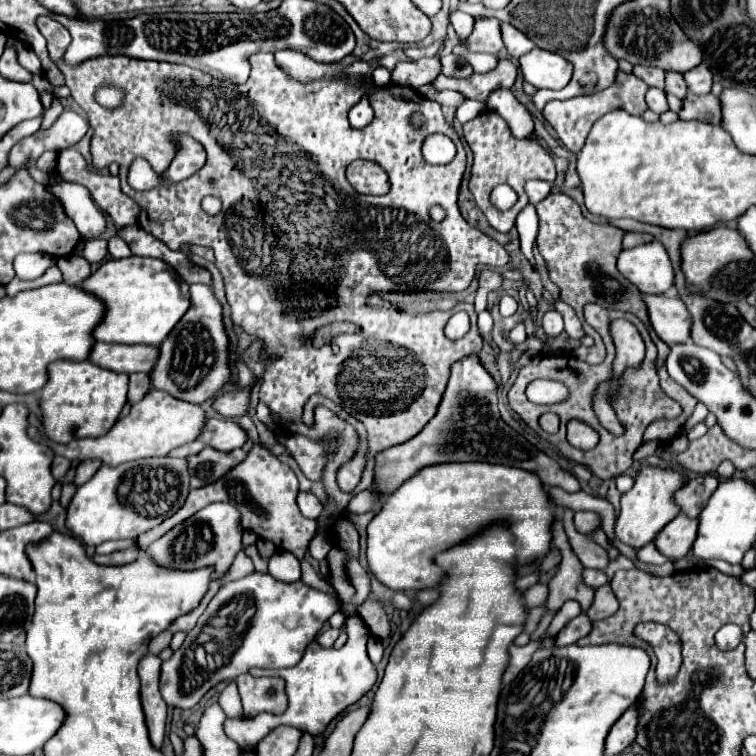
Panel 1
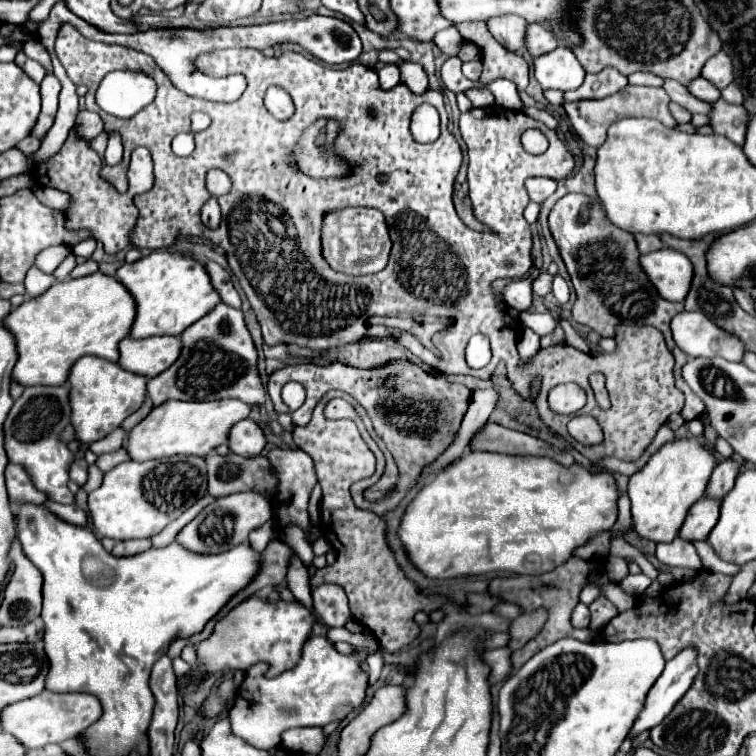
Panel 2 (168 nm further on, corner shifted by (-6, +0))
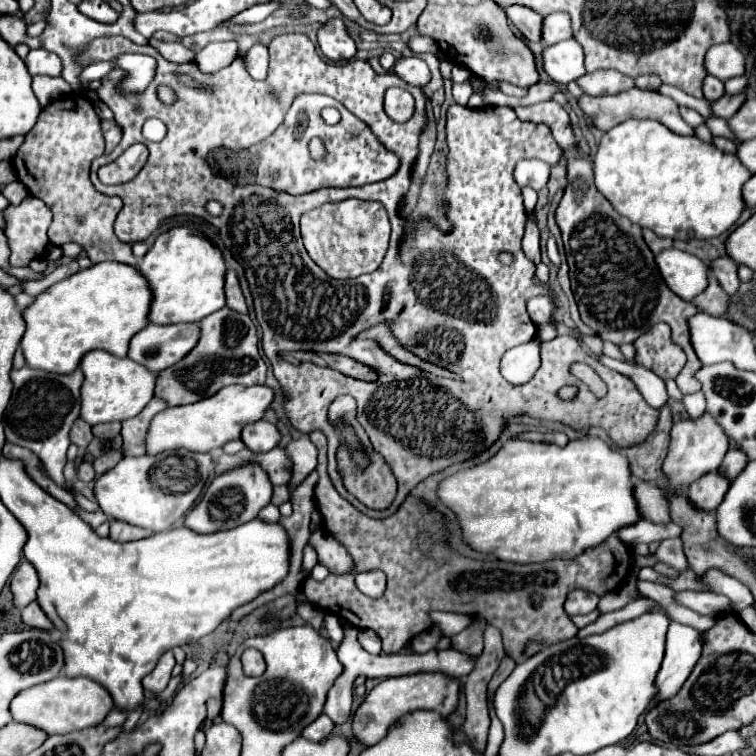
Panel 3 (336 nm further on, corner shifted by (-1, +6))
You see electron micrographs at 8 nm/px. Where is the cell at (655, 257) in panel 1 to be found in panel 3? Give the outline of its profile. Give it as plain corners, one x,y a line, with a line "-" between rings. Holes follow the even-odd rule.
665,249
655,255
655,263
667,287
685,301
693,299
707,285
707,265
687,251

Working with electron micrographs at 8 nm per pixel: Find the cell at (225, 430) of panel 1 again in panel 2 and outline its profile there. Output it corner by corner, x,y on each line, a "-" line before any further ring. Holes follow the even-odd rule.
244,419
242,423
236,423
230,429
228,445
236,455
254,457
254,455
260,455
262,449
266,447
266,437
264,437
264,431
252,419

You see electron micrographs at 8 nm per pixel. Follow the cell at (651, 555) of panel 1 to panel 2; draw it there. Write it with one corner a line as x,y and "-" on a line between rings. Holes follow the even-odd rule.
676,537
670,543
658,543
656,545
656,557
660,563
672,565
672,567
690,567
690,569
702,569
702,561
690,541
684,541

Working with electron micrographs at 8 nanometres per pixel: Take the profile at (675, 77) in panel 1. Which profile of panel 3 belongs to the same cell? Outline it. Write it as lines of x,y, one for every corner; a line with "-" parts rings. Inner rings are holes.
707,75
707,77
703,79
703,95
705,95
707,101
713,101
713,99
721,97
723,93
725,93
725,91
723,91
723,83
721,83
717,77

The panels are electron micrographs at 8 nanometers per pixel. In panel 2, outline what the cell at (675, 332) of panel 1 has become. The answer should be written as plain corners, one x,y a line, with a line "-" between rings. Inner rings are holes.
696,311
678,313
672,319
672,335
688,357
722,357
740,363
746,353
746,345
736,335
718,329
706,315

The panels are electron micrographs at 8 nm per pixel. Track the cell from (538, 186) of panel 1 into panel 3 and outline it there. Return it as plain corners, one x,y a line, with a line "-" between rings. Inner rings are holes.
519,161
515,167
515,179
521,187
531,187
541,191
549,181
551,167
543,161

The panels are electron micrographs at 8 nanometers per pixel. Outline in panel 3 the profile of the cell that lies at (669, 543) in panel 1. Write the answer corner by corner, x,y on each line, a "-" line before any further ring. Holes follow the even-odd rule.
709,473
709,475
697,479
689,487
687,499
695,509
713,511
723,501
727,487
729,487
729,481
725,481
725,477
721,477
717,473

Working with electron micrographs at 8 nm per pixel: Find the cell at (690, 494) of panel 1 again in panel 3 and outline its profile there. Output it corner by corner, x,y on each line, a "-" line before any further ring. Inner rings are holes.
729,449
723,463
719,465
717,473
723,475
725,479
733,481
733,477
737,477
737,473
741,473
741,469
745,469
745,465
747,465
745,453
741,449

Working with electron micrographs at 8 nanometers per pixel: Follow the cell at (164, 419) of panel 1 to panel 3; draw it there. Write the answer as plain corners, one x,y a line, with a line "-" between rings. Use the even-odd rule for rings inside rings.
231,385
197,403
167,407
151,419
149,433
145,437
147,455
155,455
167,449
187,449
199,453
209,453
213,449
219,449
227,441
239,439
241,429
247,423
259,421
271,401
273,401
273,391
265,385
253,385
253,387

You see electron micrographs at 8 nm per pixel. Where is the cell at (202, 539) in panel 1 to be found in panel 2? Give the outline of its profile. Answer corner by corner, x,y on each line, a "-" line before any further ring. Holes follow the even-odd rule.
234,493
226,497
218,497
214,503
206,505
198,513
194,521
190,521
176,537
180,545
196,553
224,553
244,541
248,541
248,533
272,517
272,505
268,497
260,493

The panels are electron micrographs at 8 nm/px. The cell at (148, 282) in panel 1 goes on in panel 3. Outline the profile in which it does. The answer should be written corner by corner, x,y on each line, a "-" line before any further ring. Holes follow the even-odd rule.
173,227
167,233
161,233
147,255
139,261
137,269
147,279
153,295
149,323
195,323
209,313
225,307
223,255
209,239
189,227

